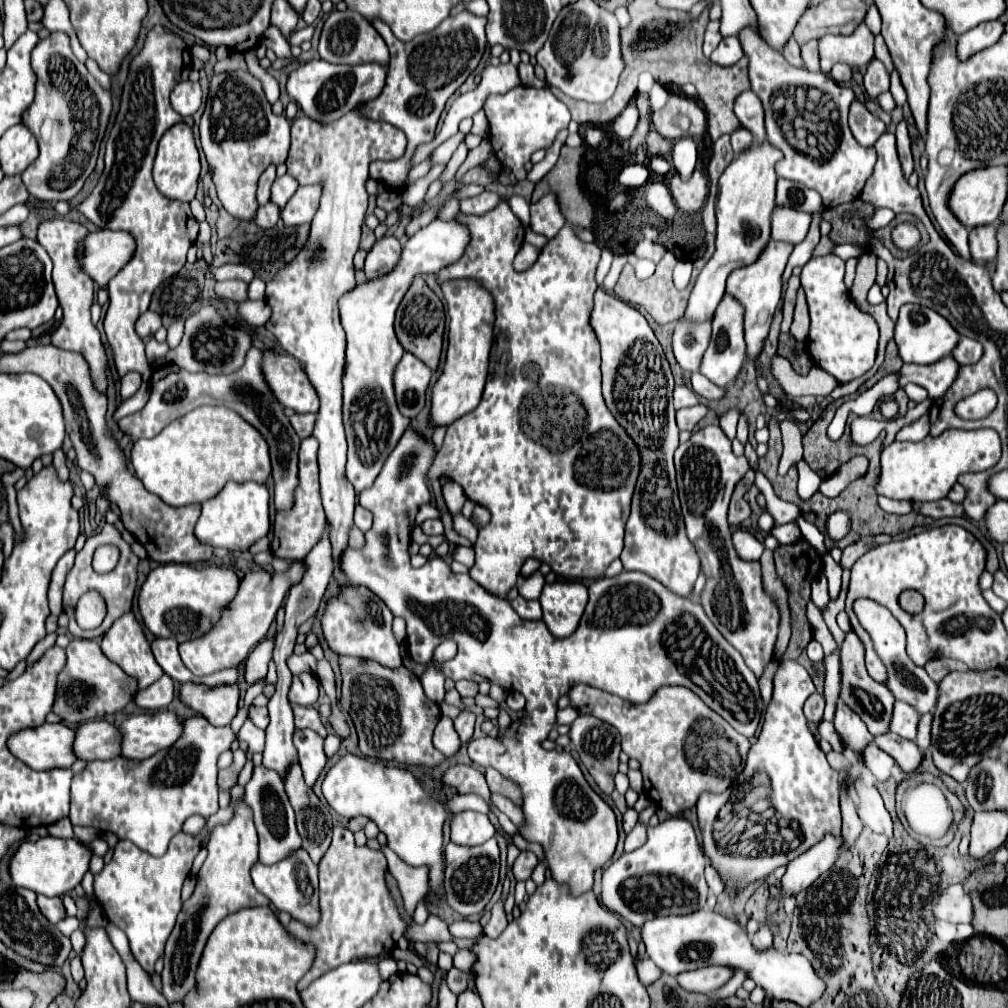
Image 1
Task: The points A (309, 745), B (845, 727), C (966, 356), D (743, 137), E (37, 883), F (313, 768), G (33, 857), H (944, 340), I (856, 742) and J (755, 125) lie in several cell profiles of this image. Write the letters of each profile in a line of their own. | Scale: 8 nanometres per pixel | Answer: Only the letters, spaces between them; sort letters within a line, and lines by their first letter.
A F
B I
C
D
E G
H
J

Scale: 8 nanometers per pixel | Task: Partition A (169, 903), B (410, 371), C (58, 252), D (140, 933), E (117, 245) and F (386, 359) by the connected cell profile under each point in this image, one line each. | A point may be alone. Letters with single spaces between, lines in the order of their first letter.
A D
B
C
E
F

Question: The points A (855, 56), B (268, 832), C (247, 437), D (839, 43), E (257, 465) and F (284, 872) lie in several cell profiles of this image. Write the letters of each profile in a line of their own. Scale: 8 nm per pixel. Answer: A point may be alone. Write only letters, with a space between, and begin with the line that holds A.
A D
B
C E
F

